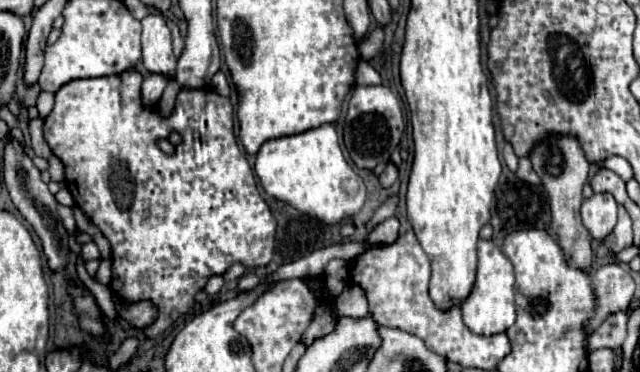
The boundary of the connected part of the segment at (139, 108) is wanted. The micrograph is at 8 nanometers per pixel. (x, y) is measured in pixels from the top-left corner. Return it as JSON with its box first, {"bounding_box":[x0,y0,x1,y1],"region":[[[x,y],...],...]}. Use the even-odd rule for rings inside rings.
{"bounding_box":[43,70,277,336],"region":[[[125,70],[121,74],[111,74],[111,76],[101,76],[101,78],[77,78],[71,80],[67,84],[63,84],[57,94],[55,94],[55,106],[51,110],[51,114],[45,118],[45,126],[43,126],[43,134],[45,140],[51,148],[51,152],[63,162],[65,166],[65,186],[69,188],[75,206],[79,210],[83,210],[87,214],[87,218],[103,232],[103,236],[111,242],[113,246],[113,280],[111,280],[111,290],[127,300],[127,302],[137,302],[137,300],[153,300],[159,306],[159,318],[155,324],[151,324],[149,328],[145,328],[147,336],[157,336],[161,334],[167,326],[171,326],[171,322],[187,312],[193,306],[193,296],[203,290],[205,282],[209,276],[215,274],[223,274],[233,262],[241,262],[247,268],[257,268],[257,266],[265,266],[275,250],[275,232],[277,232],[277,220],[273,218],[269,206],[265,204],[265,200],[261,198],[251,166],[245,160],[243,150],[237,144],[237,138],[233,134],[233,106],[231,100],[227,96],[219,96],[215,90],[211,88],[181,88],[175,100],[175,108],[169,116],[163,116],[159,110],[149,108],[143,104],[141,100],[141,82],[143,76],[137,70]],[[173,132],[177,132],[181,136],[181,144],[175,146],[173,154],[165,154],[159,148],[159,140],[167,140]]]}

